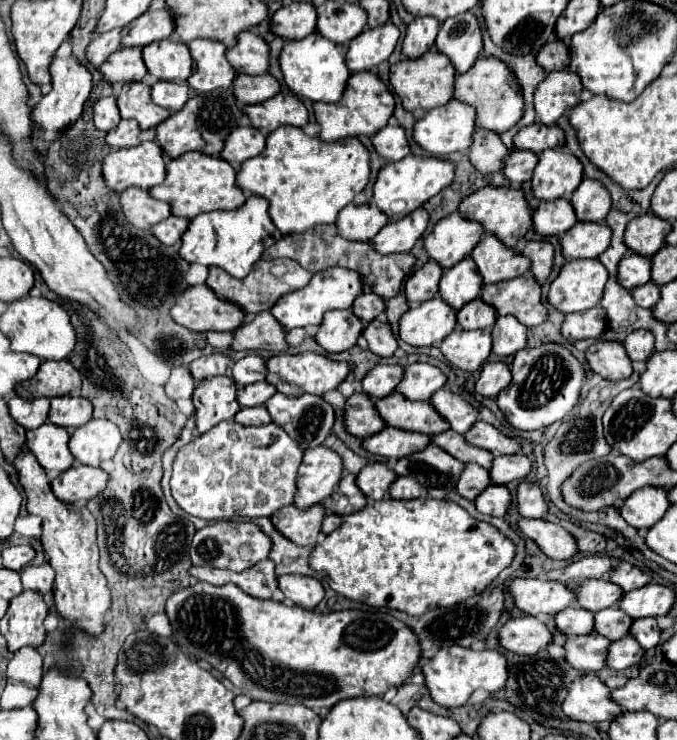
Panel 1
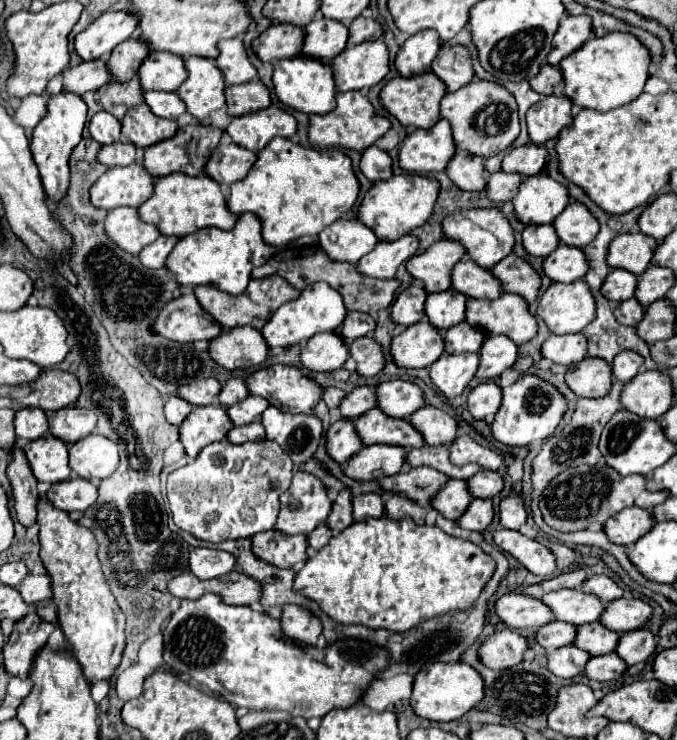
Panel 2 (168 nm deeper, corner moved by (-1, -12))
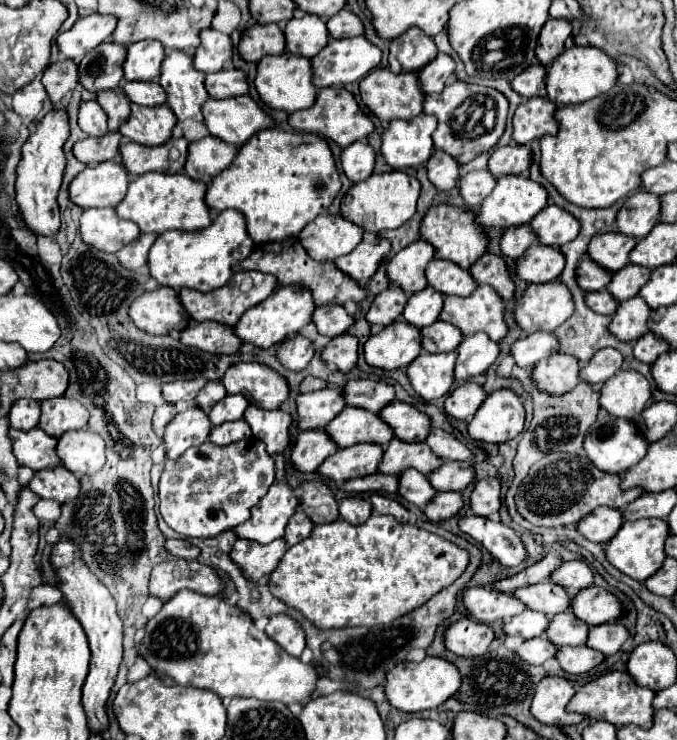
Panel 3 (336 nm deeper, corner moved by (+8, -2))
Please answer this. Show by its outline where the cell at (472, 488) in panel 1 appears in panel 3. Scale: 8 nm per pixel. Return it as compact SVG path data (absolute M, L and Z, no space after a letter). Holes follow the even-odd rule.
M403 470L399 474L399 488L397 492L411 504L415 506L425 506L429 498L433 498L433 486L429 486L429 480L417 472L417 470Z

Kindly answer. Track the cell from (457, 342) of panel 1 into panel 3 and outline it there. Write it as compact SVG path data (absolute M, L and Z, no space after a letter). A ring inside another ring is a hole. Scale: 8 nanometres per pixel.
M421 352L407 368L407 378L413 390L423 400L435 400L445 396L453 386L455 352L425 354Z

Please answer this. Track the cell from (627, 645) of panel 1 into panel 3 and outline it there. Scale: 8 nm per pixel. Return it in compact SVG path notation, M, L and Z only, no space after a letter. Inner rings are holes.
M561 646L555 658L567 674L583 674L601 664L605 656L597 650L589 650L587 646Z

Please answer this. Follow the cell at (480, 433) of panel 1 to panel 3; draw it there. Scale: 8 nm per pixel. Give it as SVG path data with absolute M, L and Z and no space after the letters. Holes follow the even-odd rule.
M431 430L427 436L427 446L433 450L433 454L437 454L443 460L471 460L473 454L467 450L467 446L463 446L455 436L451 436L445 430Z

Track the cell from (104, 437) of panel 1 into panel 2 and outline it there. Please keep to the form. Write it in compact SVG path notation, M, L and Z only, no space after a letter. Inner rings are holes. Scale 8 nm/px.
M90 434L68 446L70 468L80 478L99 483L118 468L118 444L102 434Z

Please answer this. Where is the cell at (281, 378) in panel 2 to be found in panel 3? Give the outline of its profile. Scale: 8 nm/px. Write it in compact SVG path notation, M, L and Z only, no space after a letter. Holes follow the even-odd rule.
M257 362L233 364L221 378L227 394L243 394L263 410L275 410L287 400L285 380L271 368Z

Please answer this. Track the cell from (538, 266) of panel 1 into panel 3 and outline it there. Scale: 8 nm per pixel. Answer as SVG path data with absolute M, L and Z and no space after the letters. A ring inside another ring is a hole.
M485 252L471 268L469 268L469 274L473 276L475 284L489 284L491 288L495 288L495 292L507 302L513 298L513 292L515 292L515 284L507 272L507 266L505 262L491 254L491 252Z

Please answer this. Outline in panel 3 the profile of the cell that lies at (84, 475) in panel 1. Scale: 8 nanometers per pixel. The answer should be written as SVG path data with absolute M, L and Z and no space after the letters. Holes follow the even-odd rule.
M63 466L35 472L35 476L27 486L39 498L49 498L59 504L69 502L79 494L79 480Z

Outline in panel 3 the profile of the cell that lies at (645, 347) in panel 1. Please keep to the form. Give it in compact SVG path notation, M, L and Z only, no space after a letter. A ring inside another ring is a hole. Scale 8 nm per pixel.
M605 348L605 350L599 350L587 366L583 366L579 370L579 378L587 384L591 384L593 388L601 386L607 378L611 378L619 368L621 368L621 354L613 348Z

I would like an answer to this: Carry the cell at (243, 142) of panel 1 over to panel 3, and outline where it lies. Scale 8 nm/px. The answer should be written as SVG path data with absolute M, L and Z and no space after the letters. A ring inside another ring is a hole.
M205 136L189 144L189 154L183 170L189 178L199 180L203 184L211 184L211 180L233 162L235 154L235 146L229 146L227 142L221 142L213 136Z

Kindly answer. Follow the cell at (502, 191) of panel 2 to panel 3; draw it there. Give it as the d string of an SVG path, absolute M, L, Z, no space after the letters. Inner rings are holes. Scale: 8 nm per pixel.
M473 170L459 178L459 194L469 206L479 206L493 190L495 178L489 170Z

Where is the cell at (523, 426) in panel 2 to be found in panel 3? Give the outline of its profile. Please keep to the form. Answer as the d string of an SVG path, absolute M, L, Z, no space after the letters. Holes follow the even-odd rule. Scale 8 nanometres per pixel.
M511 390L493 392L467 424L467 432L477 442L501 444L515 438L525 424L525 410Z

